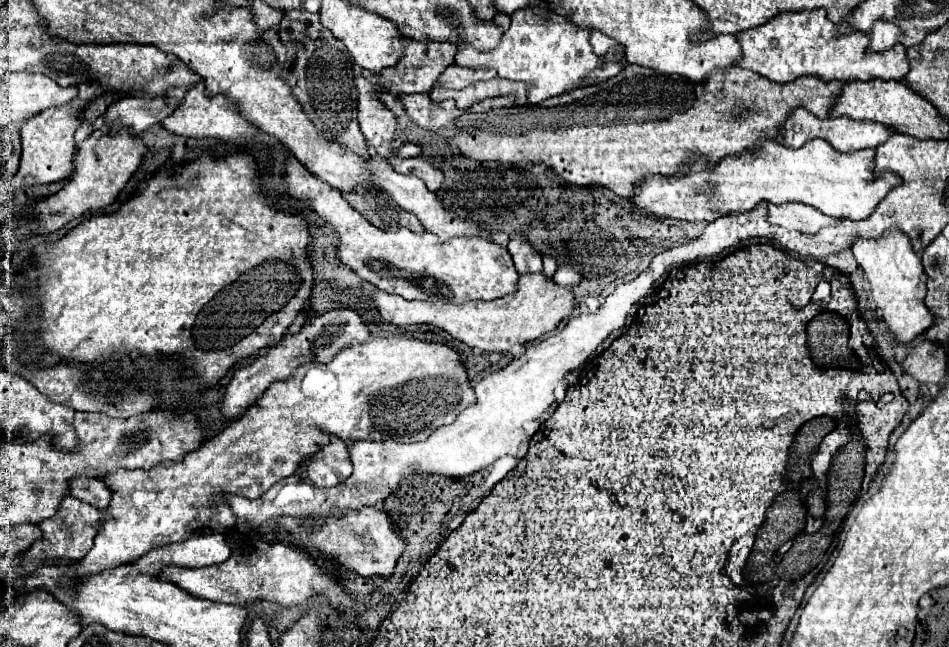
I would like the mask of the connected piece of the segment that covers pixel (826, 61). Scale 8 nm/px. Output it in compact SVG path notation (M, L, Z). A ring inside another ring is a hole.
M810 10L810 12L784 12L778 14L774 18L770 18L766 24L750 28L746 32L738 32L736 38L742 46L742 60L740 60L740 68L758 72L774 82L792 82L800 76L816 76L824 82L828 80L870 80L870 78L882 78L882 80L904 80L908 68L906 62L906 48L902 44L896 44L894 48L886 50L886 52L868 52L868 36L860 34L860 32L852 32L848 36L840 36L838 40L836 36L836 24L832 24L826 18L824 10Z

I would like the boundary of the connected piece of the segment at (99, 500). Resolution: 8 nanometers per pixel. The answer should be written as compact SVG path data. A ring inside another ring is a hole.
M86 476L72 478L68 484L68 490L70 490L70 496L80 498L92 506L98 506L98 508L106 508L112 498L110 490L106 488L104 482L100 482L96 478L86 478Z

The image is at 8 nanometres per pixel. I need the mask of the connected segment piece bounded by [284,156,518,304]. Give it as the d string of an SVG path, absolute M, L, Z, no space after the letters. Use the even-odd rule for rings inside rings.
M288 156L284 162L284 186L288 196L308 204L320 220L334 230L338 236L338 260L384 292L398 294L406 300L446 300L452 304L464 304L468 300L494 300L516 290L518 272L512 256L496 242L480 236L458 236L440 242L432 232L416 234L408 228L398 228L396 232L380 230L354 210L336 188L310 176L294 156Z

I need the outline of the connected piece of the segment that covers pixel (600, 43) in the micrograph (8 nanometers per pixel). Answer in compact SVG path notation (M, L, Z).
M592 30L592 48L594 48L594 52L608 52L608 50L612 50L612 46L616 46L618 42L614 40L614 38L608 38L606 34L600 34L598 30Z

